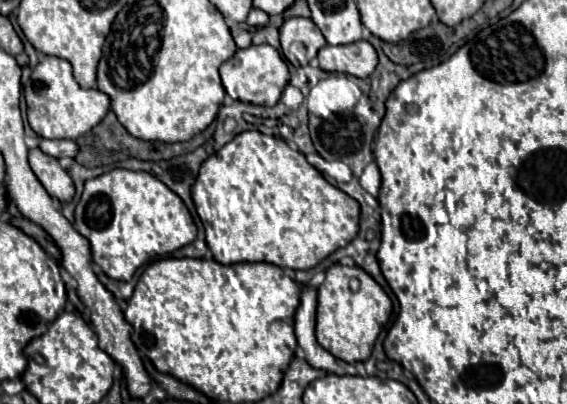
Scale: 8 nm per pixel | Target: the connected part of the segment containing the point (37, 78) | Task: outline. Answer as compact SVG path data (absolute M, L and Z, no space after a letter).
M42 56L30 80L24 84L24 98L28 104L30 128L42 138L76 140L98 126L110 110L110 96L98 88L82 88L72 76L70 62L56 56Z

